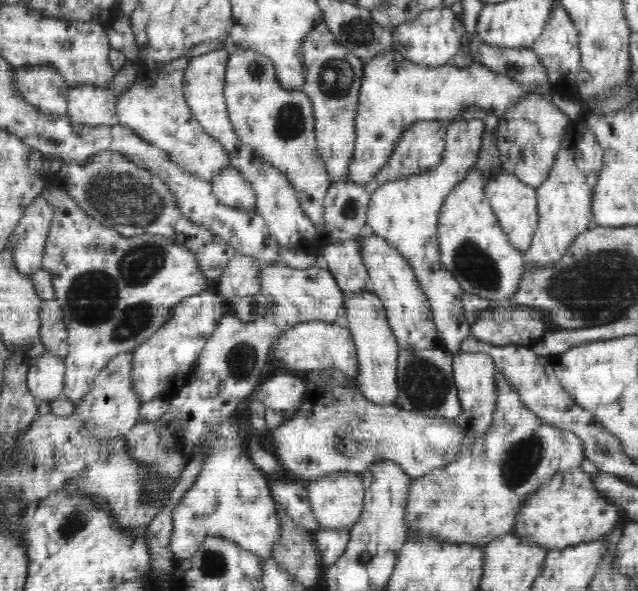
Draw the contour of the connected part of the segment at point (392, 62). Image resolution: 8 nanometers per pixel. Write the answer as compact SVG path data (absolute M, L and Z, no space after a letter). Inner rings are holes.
M385 51L364 63L360 99L356 113L356 139L348 179L359 185L369 183L391 158L403 133L419 121L451 123L466 108L473 107L499 117L521 102L527 94L551 99L552 84L528 86L495 73L480 63L464 68L447 63L442 66L415 64L399 52Z

